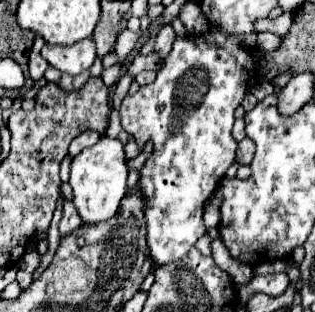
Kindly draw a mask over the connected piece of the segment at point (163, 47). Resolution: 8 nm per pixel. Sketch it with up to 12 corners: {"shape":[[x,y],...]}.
{"shape":[[170,25],[162,27],[154,51],[164,59],[176,39]]}

